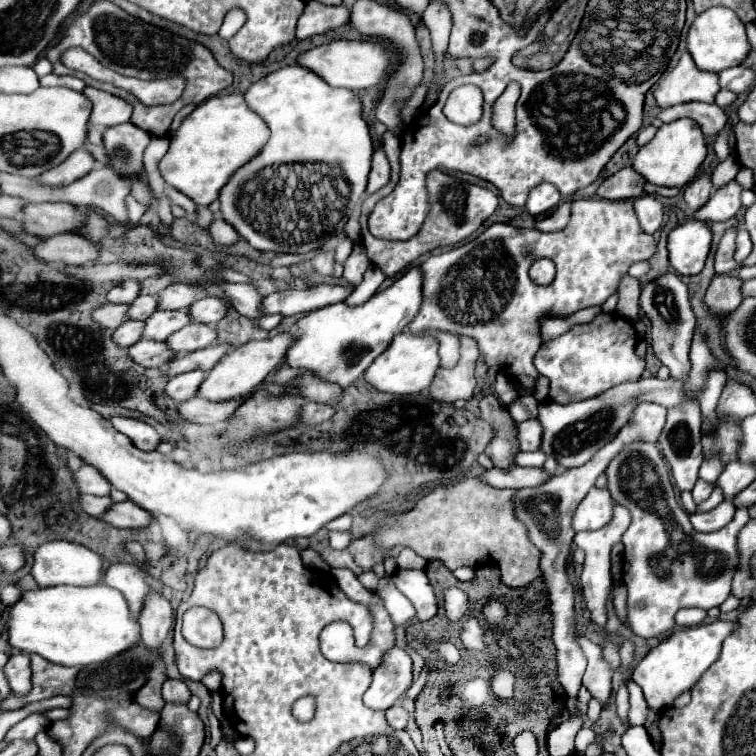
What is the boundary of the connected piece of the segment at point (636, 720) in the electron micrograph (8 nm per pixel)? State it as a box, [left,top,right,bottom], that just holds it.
[627,681,649,725]

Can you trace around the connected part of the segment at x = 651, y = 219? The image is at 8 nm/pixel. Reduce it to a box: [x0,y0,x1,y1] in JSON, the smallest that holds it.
[633,193,663,235]

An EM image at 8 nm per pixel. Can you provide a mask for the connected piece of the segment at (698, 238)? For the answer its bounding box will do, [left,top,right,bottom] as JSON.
[669,219,713,275]

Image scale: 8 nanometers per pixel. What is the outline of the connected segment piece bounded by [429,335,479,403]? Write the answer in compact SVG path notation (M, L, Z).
M467 335L459 337L461 347L459 347L459 361L453 369L437 369L437 375L433 383L429 385L429 395L437 399L439 403L453 403L457 399L471 399L475 393L475 361L479 357L479 349L475 339L469 339Z

